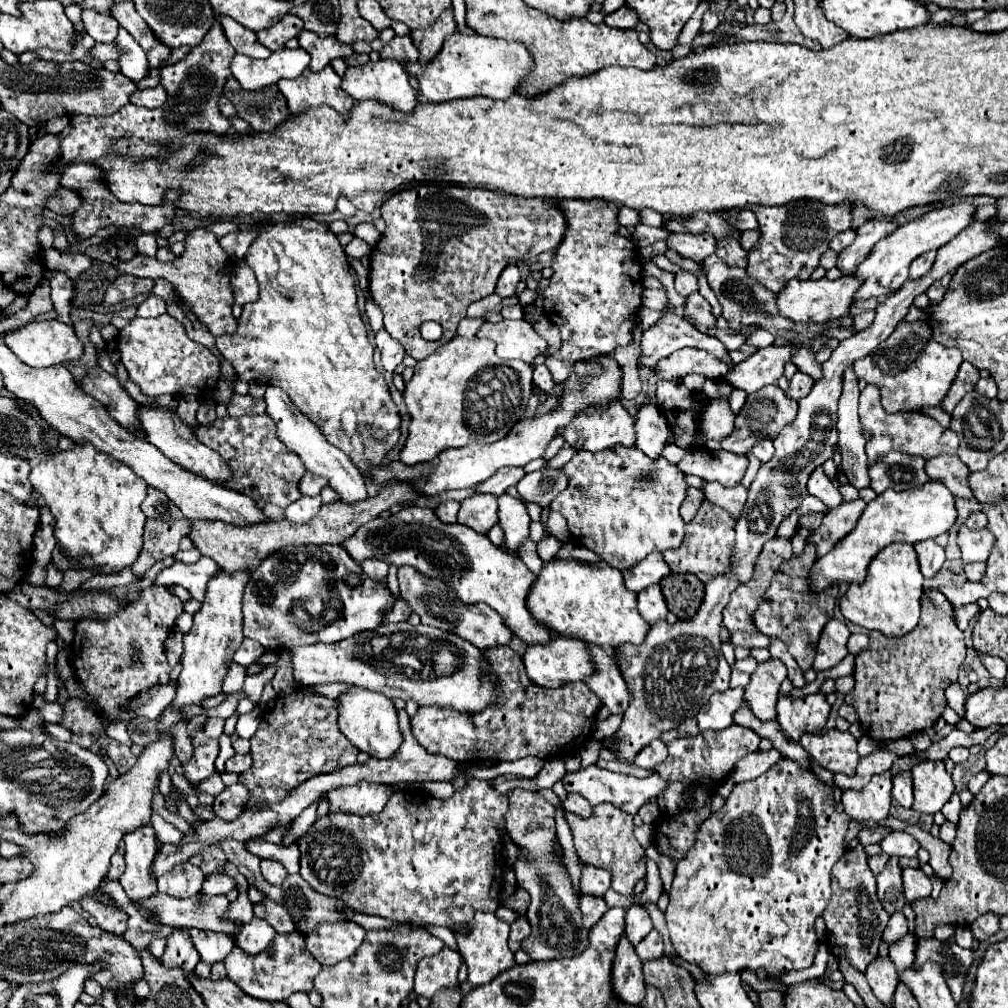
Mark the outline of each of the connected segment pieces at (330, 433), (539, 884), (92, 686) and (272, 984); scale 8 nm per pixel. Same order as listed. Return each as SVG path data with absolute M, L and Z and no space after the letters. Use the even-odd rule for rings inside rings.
M303 217L301 219L301 227L297 225L285 225L285 223L269 223L269 225L257 225L261 229L259 237L253 241L253 245L249 247L245 261L247 265L255 271L255 277L259 281L261 293L259 293L259 301L255 303L247 303L243 305L243 313L237 319L237 331L233 335L221 335L217 337L217 349L219 353L235 367L239 379L243 381L259 381L265 385L277 385L283 391L287 391L287 395L291 397L291 401L299 407L301 413L305 413L325 435L325 439L335 445L337 449L341 449L345 455L349 455L349 459L357 459L357 469L365 475L369 471L371 465L377 465L385 459L385 455L397 445L397 439L401 435L401 417L397 411L397 405L393 403L391 395L389 395L389 387L385 383L385 379L379 375L379 371L373 365L373 345L367 339L367 329L365 323L359 315L357 309L357 295L355 295L355 281L353 275L349 273L349 265L345 259L345 251L341 247L341 243L337 241L337 237L327 229L325 223L319 223L311 217Z
M511 789L507 799L507 833L511 841L521 847L521 859L513 863L513 871L517 887L525 887L531 895L531 905L525 913L531 925L531 935L521 943L521 949L529 953L531 961L551 961L579 955L585 947L589 947L589 929L581 919L579 893L575 891L575 885L561 861L555 835L555 807L549 805L537 791L527 789Z
M151 585L141 591L137 603L125 607L125 611L117 611L117 615L109 615L109 619L81 619L77 621L77 631L73 639L73 665L75 675L87 691L89 699L71 699L65 705L63 727L71 733L87 733L87 735L105 735L103 719L97 717L97 709L107 719L123 719L131 717L125 711L125 703L139 695L141 691L169 683L171 667L165 659L165 639L169 637L171 625L175 625L177 615L183 611L183 603L167 589ZM99 641L99 645L91 645Z
M299 931L275 935L269 947L259 955L247 955L235 947L227 955L225 967L227 967L227 977L233 983L237 983L247 995L265 1001L285 1001L289 995L297 991L309 993L317 971L321 971L321 963L317 963L313 955L307 951L305 939Z

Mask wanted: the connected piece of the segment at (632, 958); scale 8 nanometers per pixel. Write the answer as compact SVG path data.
M625 935L621 937L613 959L613 993L617 999L621 999L621 1003L629 1005L639 1005L645 997L641 961Z

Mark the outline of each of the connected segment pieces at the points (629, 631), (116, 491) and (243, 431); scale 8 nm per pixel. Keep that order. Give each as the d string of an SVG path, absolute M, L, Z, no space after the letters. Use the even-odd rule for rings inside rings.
M553 559L537 573L527 599L529 613L563 637L591 641L601 647L643 643L649 623L637 611L637 593L625 589L623 575L605 561L581 563L575 559Z
M79 443L67 451L55 451L45 463L33 465L31 485L43 495L55 517L55 537L63 553L81 569L101 567L105 573L119 573L131 567L141 551L145 515L141 503L147 483L131 467L97 451L91 443Z
M229 415L223 419L217 417L209 425L197 425L195 435L201 439L201 443L217 451L229 465L233 473L225 483L229 489L241 491L257 503L265 501L283 509L301 497L297 485L305 473L305 465L277 439L275 423L269 419L269 415L245 415L239 419Z

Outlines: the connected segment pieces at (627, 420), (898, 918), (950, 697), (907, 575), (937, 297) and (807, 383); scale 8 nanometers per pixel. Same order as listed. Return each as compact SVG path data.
M617 401L617 403L609 403L605 411L585 411L585 415L577 415L577 419L573 419L573 423L569 423L569 427L565 427L565 431L561 431L559 437L563 437L575 449L583 449L583 451L605 451L605 449L613 449L615 445L633 447L635 419L623 409L621 401Z
M899 911L899 913L895 913L895 915L889 919L883 939L891 945L891 943L895 943L895 941L897 941L901 935L905 935L905 933L907 933L907 919L905 919L905 915Z
M953 683L947 687L945 691L947 695L947 705L959 715L959 719L963 719L963 711L965 711L965 693L963 689L959 687L959 683Z
M891 543L871 561L867 579L859 591L847 591L839 599L839 607L843 617L853 625L859 625L867 631L879 631L887 637L901 637L907 635L919 621L921 595L923 575L919 571L913 545Z
M949 273L949 275L945 275L943 279L939 279L937 283L933 283L933 285L927 289L927 297L929 297L929 303L931 303L931 305L941 303L941 299L943 299L945 291L949 289L949 281L951 281L951 273Z
M795 373L795 375L789 379L789 387L787 387L785 395L791 397L791 399L795 399L795 401L799 401L799 399L803 399L805 395L809 395L811 387L813 387L813 379L811 379L809 375L805 375L805 373Z

